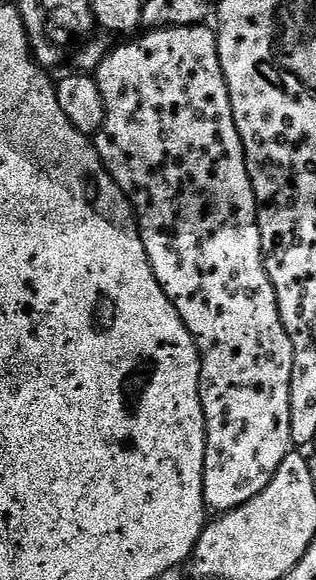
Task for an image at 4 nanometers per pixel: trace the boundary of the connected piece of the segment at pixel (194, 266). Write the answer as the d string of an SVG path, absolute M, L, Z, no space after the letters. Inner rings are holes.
M207 26L156 28L144 31L123 43L127 42L128 44L123 44L120 48L112 47L98 66L99 89L101 98L105 98L105 122L99 133L93 137L93 143L105 170L113 178L113 182L117 182L119 189L127 195L132 208L135 209L139 233L145 242L145 254L149 258L151 269L161 290L165 290L169 302L173 302L177 314L181 314L181 322L185 322L189 334L195 339L199 351L199 397L207 431L203 467L203 507L208 513L222 514L237 506L245 506L249 498L257 498L257 494L261 494L261 490L269 486L273 474L277 474L277 466L281 466L288 452L292 451L293 445L289 434L289 402L293 378L293 342L281 322L277 294L273 290L273 282L269 282L263 265L259 204L255 200L255 191L247 173L243 143L237 134L233 106L229 102L229 90L221 70L218 35L212 29L210 32Z

